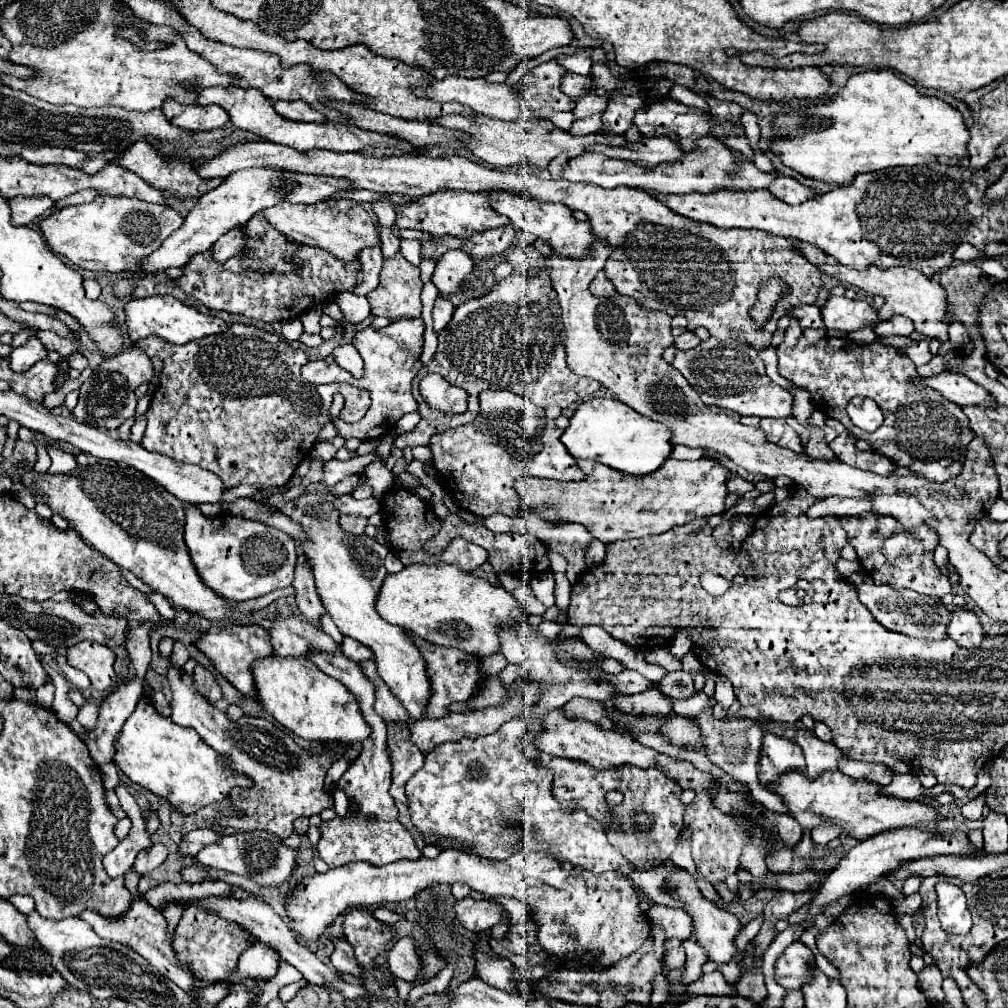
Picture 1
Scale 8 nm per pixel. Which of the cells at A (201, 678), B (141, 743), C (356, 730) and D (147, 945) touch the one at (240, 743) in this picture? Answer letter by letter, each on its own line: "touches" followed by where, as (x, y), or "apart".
A: touches (198, 693)
B: touches (217, 753)
C: touches (284, 727)
D: apart

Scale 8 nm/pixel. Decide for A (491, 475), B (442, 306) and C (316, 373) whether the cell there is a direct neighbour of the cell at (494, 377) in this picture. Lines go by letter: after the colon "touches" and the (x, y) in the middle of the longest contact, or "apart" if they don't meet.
A: touches (478, 411)
B: touches (448, 321)
C: touches (411, 389)

